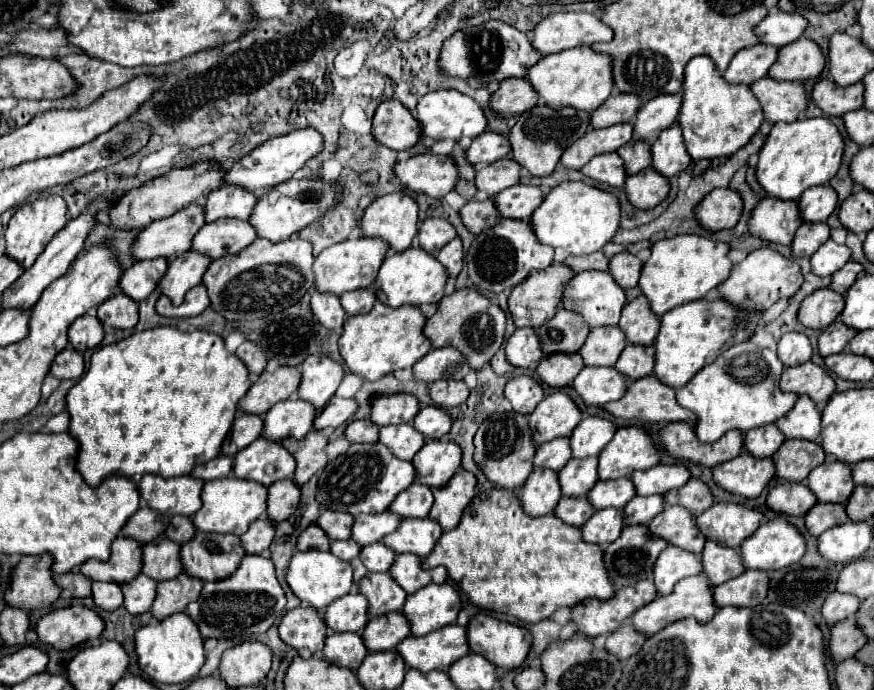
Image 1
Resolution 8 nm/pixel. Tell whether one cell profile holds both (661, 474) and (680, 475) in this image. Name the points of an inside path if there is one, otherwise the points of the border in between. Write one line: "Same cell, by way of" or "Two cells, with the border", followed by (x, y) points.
Same cell, by way of (667, 482)

